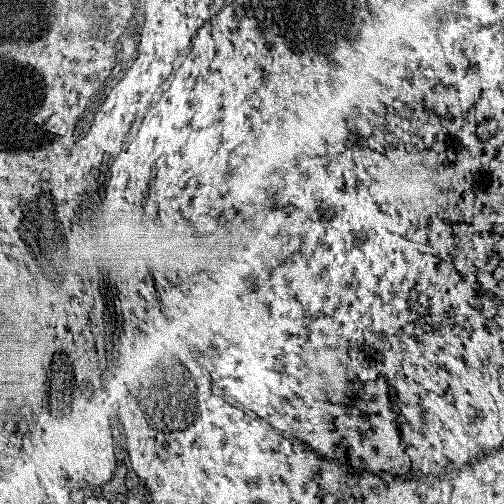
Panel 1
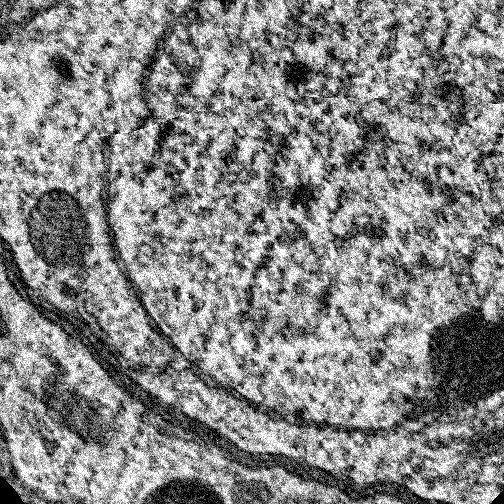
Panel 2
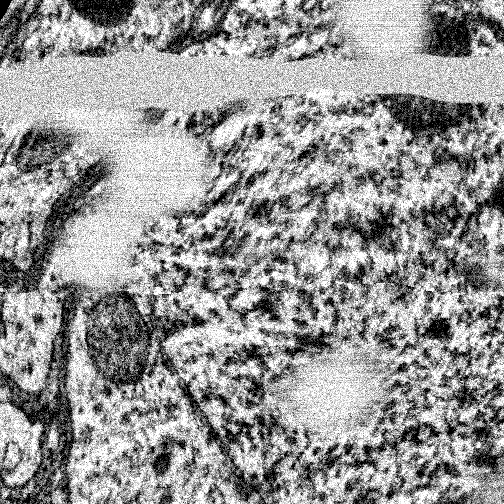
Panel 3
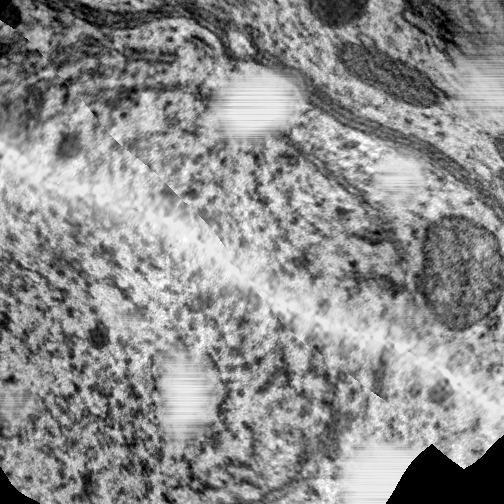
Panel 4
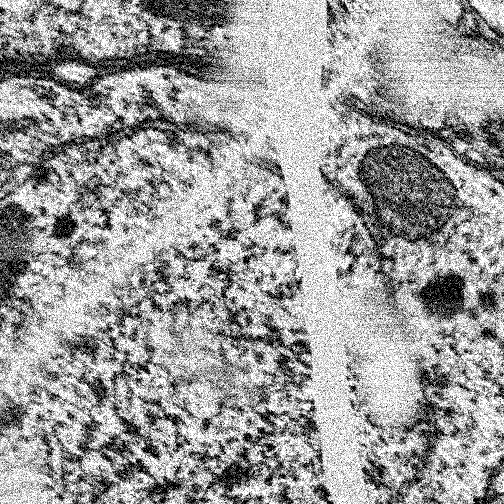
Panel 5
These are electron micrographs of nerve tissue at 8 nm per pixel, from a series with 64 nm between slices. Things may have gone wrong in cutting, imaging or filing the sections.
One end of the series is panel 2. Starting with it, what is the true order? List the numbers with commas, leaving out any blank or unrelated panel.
2, 1, 3, 4, 5

